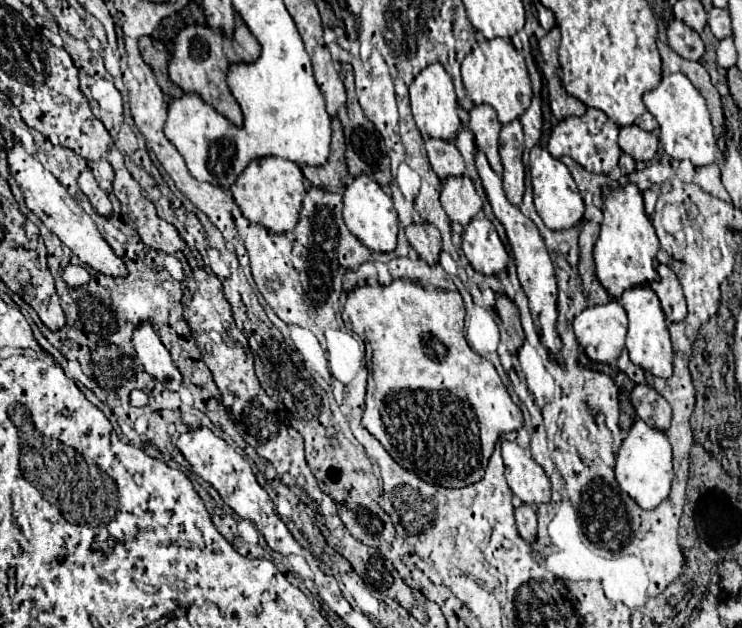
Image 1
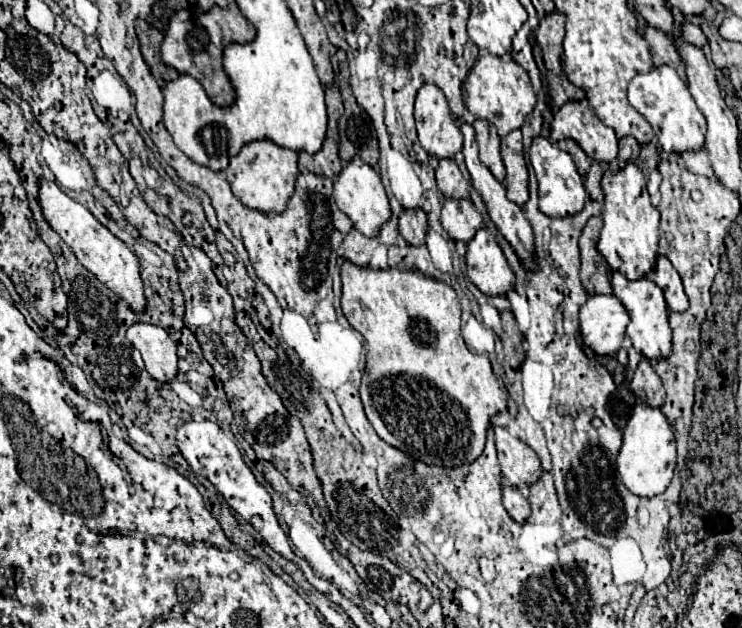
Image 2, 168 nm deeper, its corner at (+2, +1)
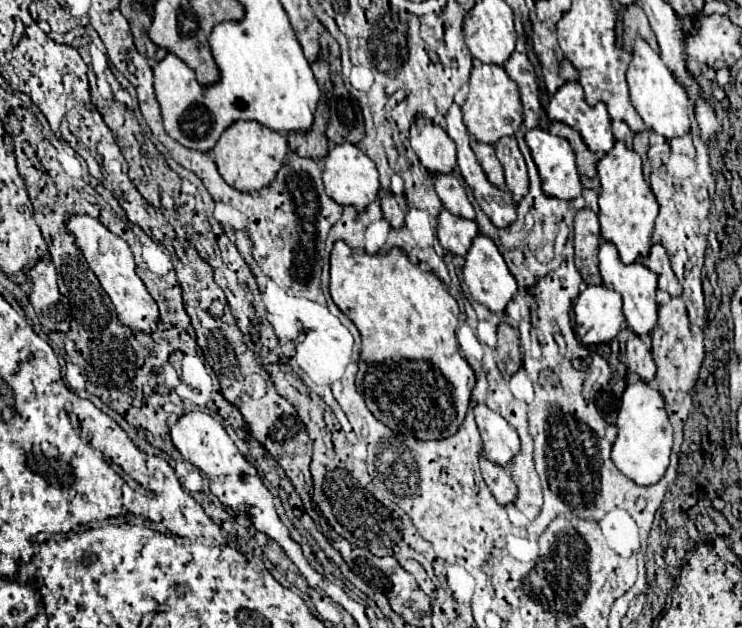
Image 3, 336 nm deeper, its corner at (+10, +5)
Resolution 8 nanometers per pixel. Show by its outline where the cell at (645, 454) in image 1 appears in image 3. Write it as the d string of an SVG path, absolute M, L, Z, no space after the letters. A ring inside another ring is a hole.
M642 380L630 384L622 396L616 428L618 428L618 438L612 446L614 466L624 476L632 478L632 482L636 482L638 486L656 484L664 476L672 452L672 426L668 422L664 410L664 398L660 396L660 392Z

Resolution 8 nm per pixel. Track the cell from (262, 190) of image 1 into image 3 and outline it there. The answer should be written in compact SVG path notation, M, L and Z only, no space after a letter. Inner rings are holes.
M238 120L230 128L224 130L224 134L220 136L212 154L214 154L214 162L216 162L218 172L224 178L224 182L240 192L252 194L252 192L260 192L262 188L272 184L272 178L276 178L276 174L284 162L284 156L288 154L288 142L286 142L286 136L282 136L280 132L274 132L258 122Z

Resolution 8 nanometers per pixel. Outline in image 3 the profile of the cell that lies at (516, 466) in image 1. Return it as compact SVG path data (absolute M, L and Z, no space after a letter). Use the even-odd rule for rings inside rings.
M478 404L474 408L474 416L482 434L484 456L502 468L510 466L514 456L520 452L520 438L516 430L512 430L512 426L508 426L508 422L486 404Z

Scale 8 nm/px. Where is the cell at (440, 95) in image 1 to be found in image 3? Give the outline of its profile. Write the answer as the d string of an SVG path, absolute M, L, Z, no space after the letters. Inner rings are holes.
M416 116L410 126L410 144L422 166L432 174L448 174L456 166L456 144L446 130L424 116Z

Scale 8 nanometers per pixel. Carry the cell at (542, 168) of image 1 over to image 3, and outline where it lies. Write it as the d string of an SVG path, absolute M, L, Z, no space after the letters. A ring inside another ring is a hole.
M528 130L526 144L538 166L544 194L552 198L572 200L582 194L582 182L576 170L576 158L570 144L552 136L548 130Z

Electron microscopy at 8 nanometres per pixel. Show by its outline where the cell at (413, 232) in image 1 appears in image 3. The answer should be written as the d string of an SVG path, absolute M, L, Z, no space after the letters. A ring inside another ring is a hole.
M388 194L380 200L380 206L382 206L382 212L384 212L384 218L390 222L392 228L402 228L404 226L404 218L406 218L406 198L404 196L394 196L394 194Z

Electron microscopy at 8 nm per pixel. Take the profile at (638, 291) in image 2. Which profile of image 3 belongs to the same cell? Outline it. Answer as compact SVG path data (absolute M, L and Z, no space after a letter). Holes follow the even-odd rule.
M602 242L600 246L600 274L604 280L604 286L610 290L616 290L622 300L624 300L624 318L630 326L630 330L640 336L646 338L652 334L652 330L658 324L658 304L656 304L656 274L650 272L646 266L642 266L640 262L634 264L622 264L620 256L616 252L616 248L610 242Z

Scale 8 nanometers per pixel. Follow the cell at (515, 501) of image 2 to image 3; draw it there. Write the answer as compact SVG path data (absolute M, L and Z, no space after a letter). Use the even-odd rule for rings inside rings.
M484 456L480 458L480 468L482 468L482 476L484 476L486 486L490 488L492 496L496 498L498 504L506 506L506 504L510 504L510 502L516 500L518 490L516 490L516 484L512 482L512 478L510 478L510 474L508 474L506 468L500 468L500 466L492 464Z

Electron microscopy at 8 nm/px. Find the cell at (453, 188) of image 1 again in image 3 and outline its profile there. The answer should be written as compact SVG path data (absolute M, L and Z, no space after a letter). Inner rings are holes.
M446 208L440 212L436 236L438 236L440 244L446 250L450 250L452 254L466 256L466 252L468 252L468 248L472 244L472 238L476 234L478 234L478 226L476 226L474 220L454 216Z

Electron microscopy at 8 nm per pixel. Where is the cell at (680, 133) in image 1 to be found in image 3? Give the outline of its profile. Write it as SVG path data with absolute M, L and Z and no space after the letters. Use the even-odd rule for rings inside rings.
M636 40L634 58L626 72L626 82L630 90L630 102L644 120L648 130L654 130L656 134L664 136L666 140L680 138L690 132L690 118L688 118L688 96L684 88L674 80L668 66L662 62L662 58L644 42Z

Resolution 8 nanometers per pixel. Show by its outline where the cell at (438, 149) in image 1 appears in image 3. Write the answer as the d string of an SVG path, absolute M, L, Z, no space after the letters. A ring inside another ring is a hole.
M434 174L434 188L448 212L474 220L474 208L460 178L456 178L454 174Z

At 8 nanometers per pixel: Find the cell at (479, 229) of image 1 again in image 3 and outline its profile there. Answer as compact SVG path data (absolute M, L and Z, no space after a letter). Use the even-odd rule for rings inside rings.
M478 234L466 254L466 264L462 268L462 278L472 294L472 298L476 302L480 302L482 306L490 308L492 312L502 312L506 308L506 304L510 302L510 298L516 294L516 280L514 276L510 274L502 254L498 252L496 244L484 236L484 234Z

